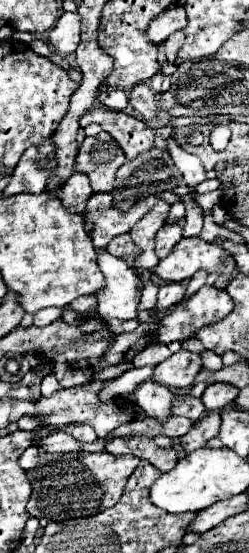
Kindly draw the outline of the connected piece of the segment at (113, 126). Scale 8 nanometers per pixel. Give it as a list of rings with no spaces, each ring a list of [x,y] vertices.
[[[89,109],[87,113],[83,113],[79,125],[87,127],[89,123],[99,123],[103,131],[107,131],[119,143],[127,161],[135,159],[137,155],[153,147],[153,137],[155,137],[153,129],[127,113],[115,113],[107,109]]]

